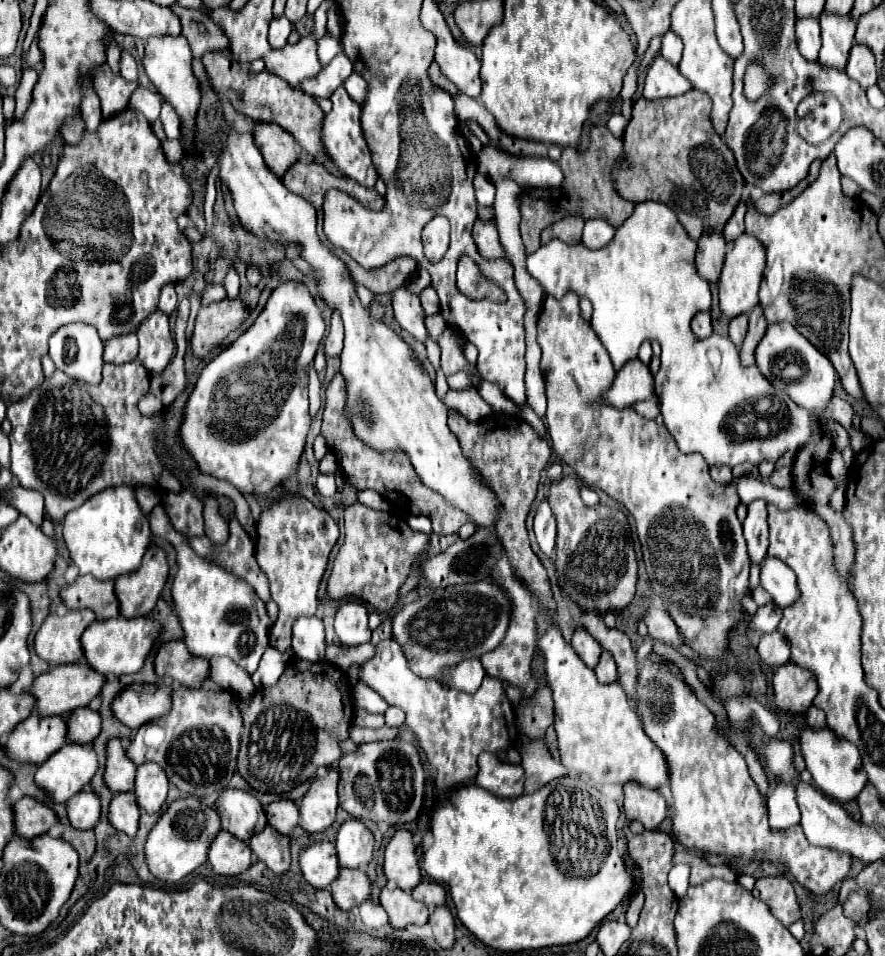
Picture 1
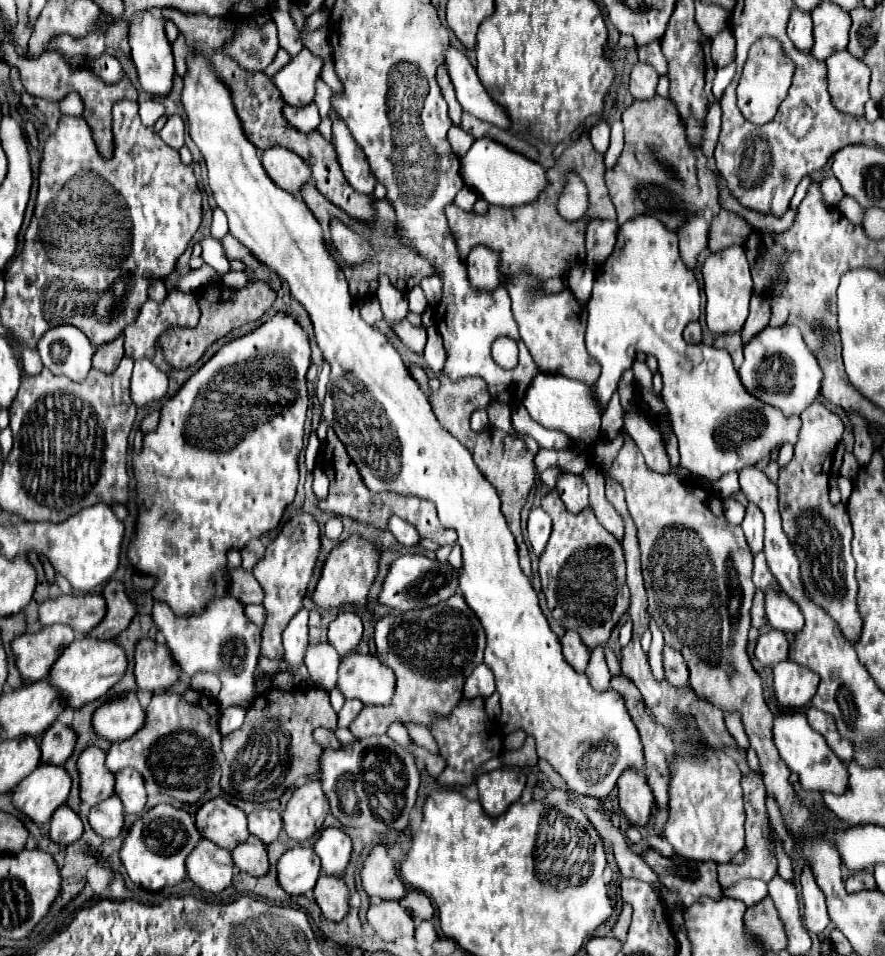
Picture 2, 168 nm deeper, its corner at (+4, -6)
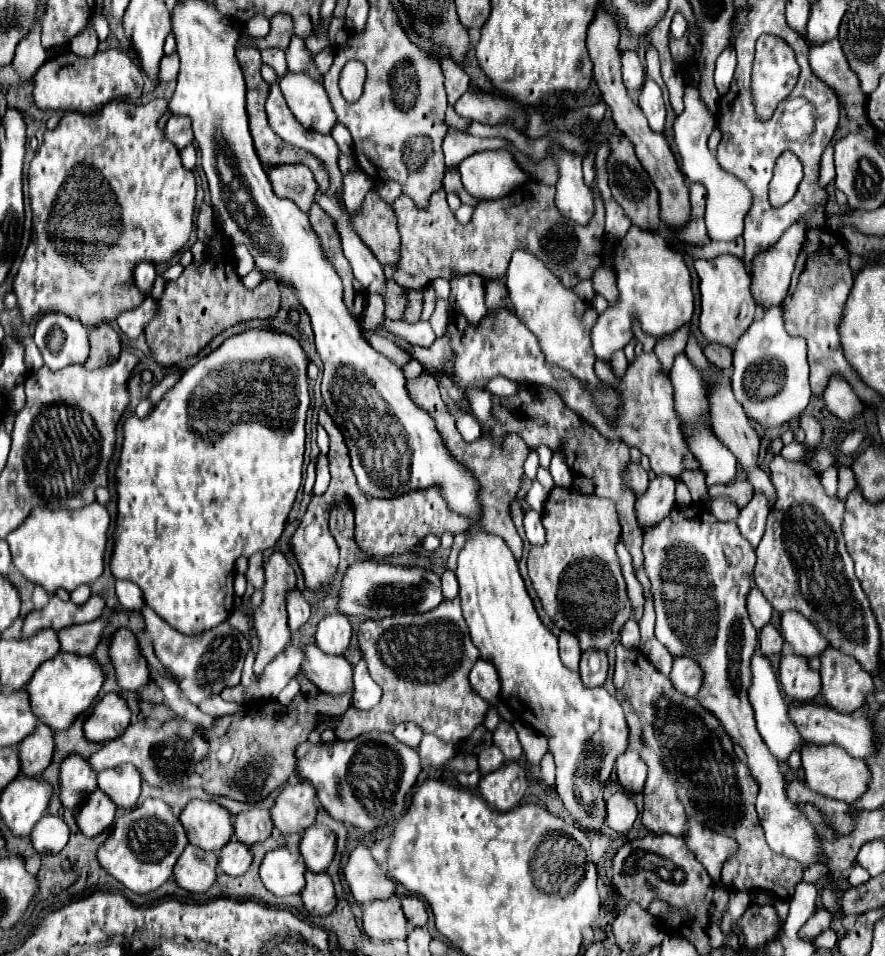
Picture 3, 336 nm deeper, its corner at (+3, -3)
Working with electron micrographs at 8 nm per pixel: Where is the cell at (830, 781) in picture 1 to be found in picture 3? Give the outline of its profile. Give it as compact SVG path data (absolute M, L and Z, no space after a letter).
M758 650L754 652L754 656L751 659L752 686L750 686L750 702L754 706L754 712L756 712L756 724L758 724L758 732L762 736L762 740L766 742L768 750L782 762L786 762L790 758L792 752L802 752L802 748L808 744L802 734L798 732L796 724L790 720L790 714L788 714L788 704L784 702L782 698L782 692L780 692L780 684L776 680L776 674L770 666L770 660L766 656L762 656Z

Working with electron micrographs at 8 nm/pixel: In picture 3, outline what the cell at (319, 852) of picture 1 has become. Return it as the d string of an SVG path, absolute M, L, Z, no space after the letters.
M278 848L264 856L260 878L264 886L276 896L290 896L304 890L306 864L298 850Z

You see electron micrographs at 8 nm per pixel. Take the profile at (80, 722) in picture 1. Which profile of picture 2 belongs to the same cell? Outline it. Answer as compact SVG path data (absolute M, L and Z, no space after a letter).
M53 723L41 737L41 763L63 765L67 757L73 753L75 747L75 733L71 727Z

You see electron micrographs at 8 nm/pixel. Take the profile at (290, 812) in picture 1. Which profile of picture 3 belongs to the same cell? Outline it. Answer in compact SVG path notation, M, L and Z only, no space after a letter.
M252 808L246 812L240 812L234 820L234 836L252 846L256 842L264 842L274 830L270 812L266 808Z

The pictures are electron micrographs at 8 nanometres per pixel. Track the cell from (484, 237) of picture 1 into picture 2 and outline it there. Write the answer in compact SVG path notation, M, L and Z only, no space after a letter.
M475 247L467 257L467 279L477 291L493 291L503 277L497 269L499 257L487 247Z

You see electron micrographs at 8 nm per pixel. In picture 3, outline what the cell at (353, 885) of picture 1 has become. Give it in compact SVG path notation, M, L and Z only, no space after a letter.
M306 872L306 888L302 890L302 900L306 908L316 916L328 916L336 908L336 894L332 878L322 872Z

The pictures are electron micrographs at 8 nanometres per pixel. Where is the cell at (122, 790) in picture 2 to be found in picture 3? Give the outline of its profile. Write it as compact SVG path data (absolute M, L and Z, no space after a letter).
M122 764L98 774L98 788L120 808L134 808L140 796L140 772L132 764Z

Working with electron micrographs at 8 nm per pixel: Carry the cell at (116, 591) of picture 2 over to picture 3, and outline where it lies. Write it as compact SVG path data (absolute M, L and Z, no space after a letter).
M108 608L104 610L104 614L90 622L90 624L78 624L72 628L64 628L60 630L60 646L62 652L80 652L80 654L92 654L98 646L98 642L104 636L108 622Z

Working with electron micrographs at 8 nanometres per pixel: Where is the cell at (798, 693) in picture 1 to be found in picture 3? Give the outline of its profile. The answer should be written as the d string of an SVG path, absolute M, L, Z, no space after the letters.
M784 654L778 678L784 694L796 702L810 702L820 692L820 674L808 666L804 656Z

